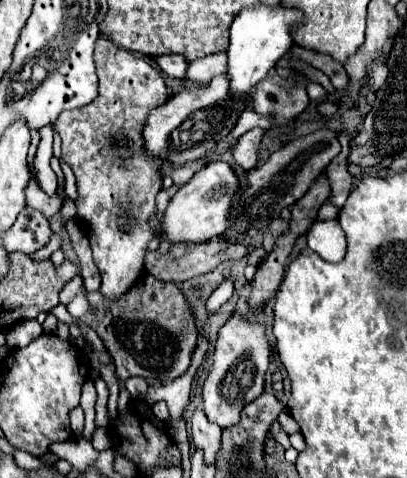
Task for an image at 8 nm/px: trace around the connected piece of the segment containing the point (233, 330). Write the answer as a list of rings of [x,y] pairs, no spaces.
[[[235,312],[227,320],[227,324],[219,330],[213,354],[213,366],[203,386],[203,410],[207,418],[221,428],[237,424],[241,408],[263,392],[269,360],[271,360],[271,346],[265,334],[265,324],[249,320]]]

